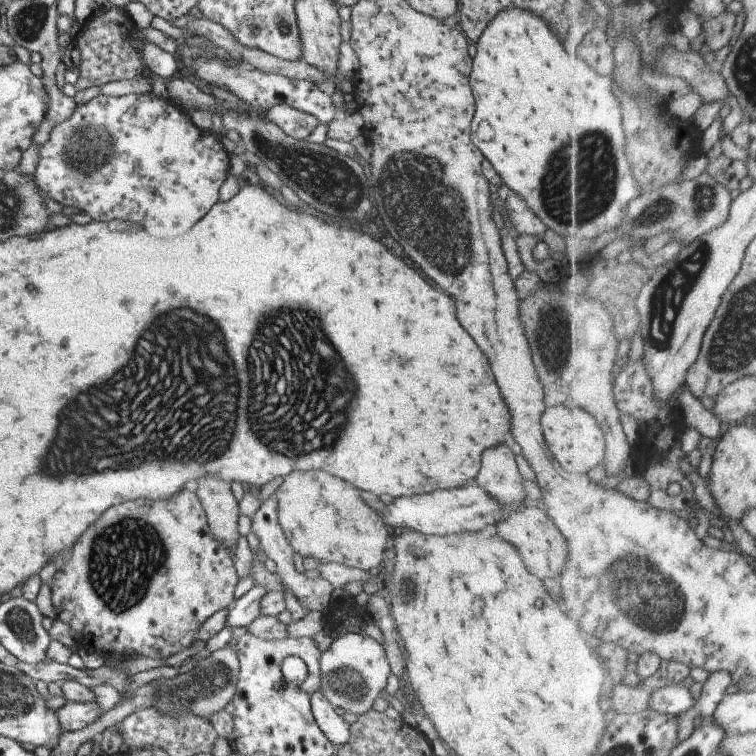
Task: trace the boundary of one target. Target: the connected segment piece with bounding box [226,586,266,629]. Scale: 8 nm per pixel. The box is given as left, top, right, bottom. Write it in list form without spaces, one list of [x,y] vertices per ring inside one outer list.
[[[254,586],[242,598],[235,600],[228,610],[226,626],[232,626],[235,629],[252,624],[260,616],[260,600],[264,598],[264,594],[266,594],[266,588]]]

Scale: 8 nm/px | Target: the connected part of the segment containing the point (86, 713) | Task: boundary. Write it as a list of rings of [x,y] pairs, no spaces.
[[[96,700],[88,703],[67,701],[66,704],[56,712],[62,733],[77,732],[78,730],[84,729],[86,726],[96,722],[102,714],[104,714],[104,711],[101,711]]]

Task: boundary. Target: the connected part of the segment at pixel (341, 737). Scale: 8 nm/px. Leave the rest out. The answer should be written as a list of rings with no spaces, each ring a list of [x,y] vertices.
[[[321,690],[312,694],[310,703],[317,726],[320,726],[334,747],[346,743],[350,734],[350,726],[344,720],[342,713],[330,703],[330,700],[324,696]]]

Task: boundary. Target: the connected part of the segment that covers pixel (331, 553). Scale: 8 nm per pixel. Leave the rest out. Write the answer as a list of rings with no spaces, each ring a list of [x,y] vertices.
[[[296,470],[288,474],[276,492],[277,516],[278,523],[293,552],[298,552],[303,560],[316,558],[320,566],[324,562],[344,563],[344,566],[350,566],[352,569],[375,573],[386,568],[385,552],[391,546],[394,533],[363,499],[358,498],[358,494],[359,490],[354,486],[328,472]]]

